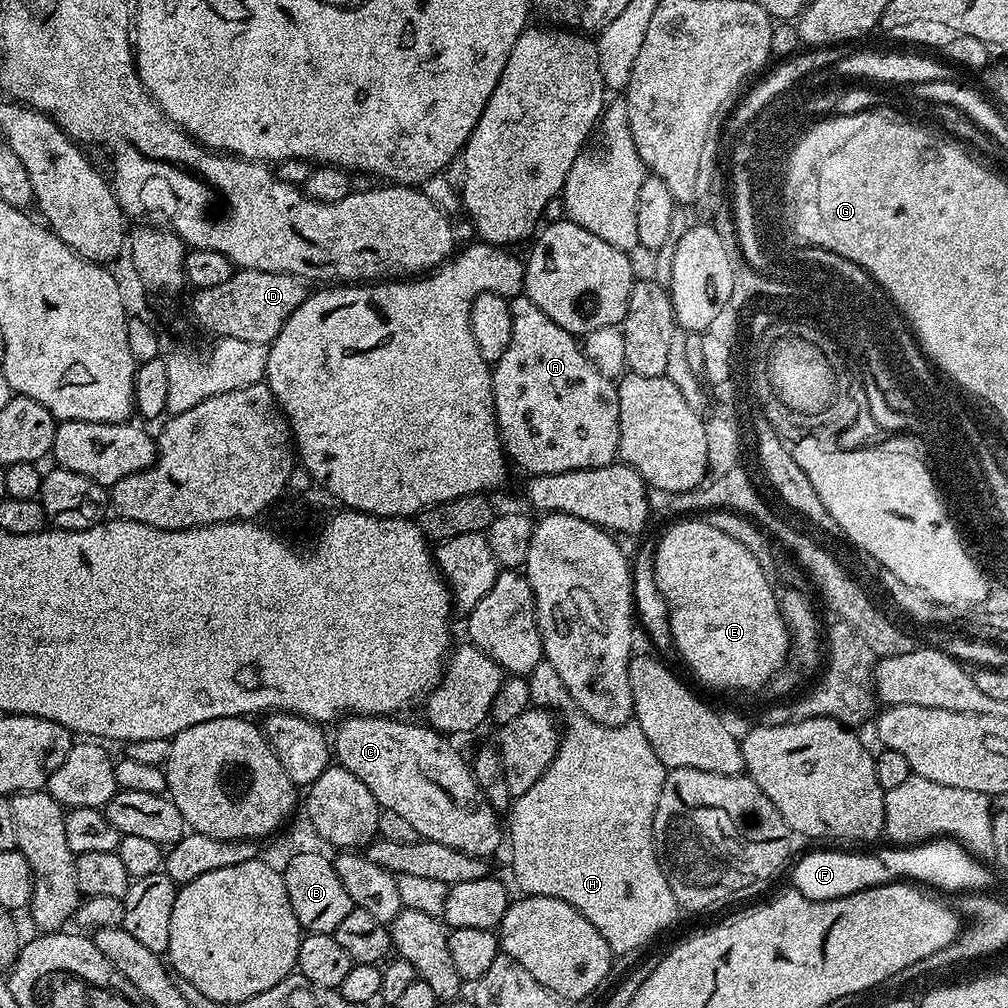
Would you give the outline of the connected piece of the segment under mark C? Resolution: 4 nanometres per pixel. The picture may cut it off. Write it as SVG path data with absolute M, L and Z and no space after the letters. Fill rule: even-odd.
M349 714L335 725L336 737L333 735L330 740L331 747L334 749L334 760L337 765L346 770L350 770L350 774L354 774L354 778L361 780L366 785L366 790L370 790L370 794L374 794L374 798L380 803L381 809L385 812L393 812L399 814L401 818L406 818L406 822L410 822L410 826L414 826L417 837L421 840L429 840L430 842L442 843L450 846L454 850L464 851L469 856L478 856L488 858L491 852L496 852L500 848L500 836L502 840L502 820L495 810L488 805L488 800L480 793L476 787L476 780L472 776L472 770L467 759L464 760L456 753L456 748L451 744L447 735L441 734L434 728L420 724L407 724L406 721L400 720L404 718L393 718L392 716L358 716Z

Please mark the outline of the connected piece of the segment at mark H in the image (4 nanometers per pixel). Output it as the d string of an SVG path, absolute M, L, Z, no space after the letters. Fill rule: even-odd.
M540 660L534 666L528 675L528 685L533 705L556 714L564 712L564 720L562 716L560 745L548 769L526 794L513 799L507 813L506 836L512 839L512 876L523 895L549 896L574 906L606 938L613 954L632 952L650 943L663 928L670 927L678 913L674 890L666 882L652 843L652 819L658 794L662 794L664 763L654 754L650 742L646 742L646 734L642 734L635 722L602 726L581 712L548 660Z

